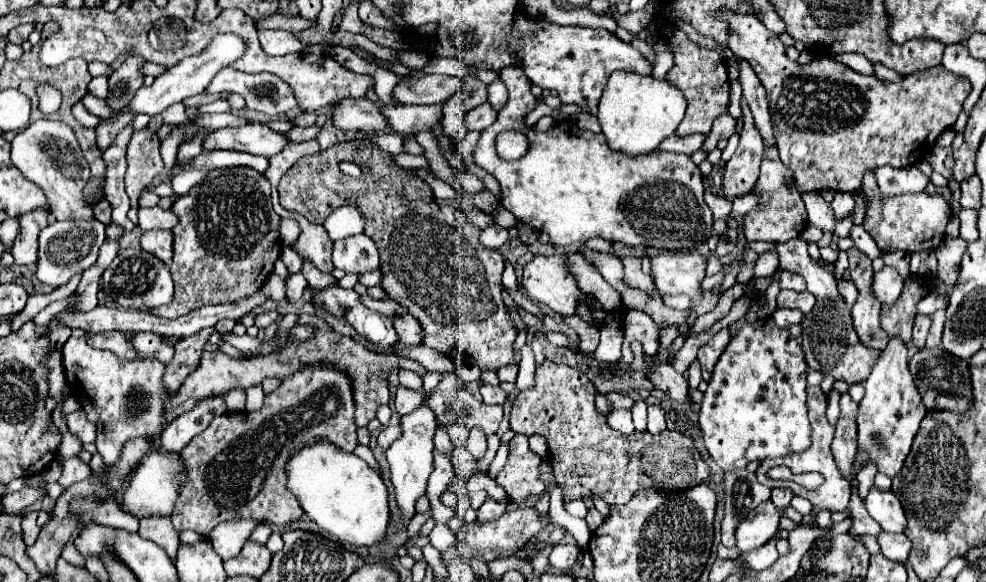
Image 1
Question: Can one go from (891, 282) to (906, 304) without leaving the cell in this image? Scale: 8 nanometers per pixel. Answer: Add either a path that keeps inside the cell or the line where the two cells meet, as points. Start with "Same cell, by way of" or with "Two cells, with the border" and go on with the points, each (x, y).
Two cells, with the border (882, 306), (891, 306), (897, 304), (897, 301), (899, 300), (899, 297), (901, 296), (901, 293), (904, 289), (904, 280)

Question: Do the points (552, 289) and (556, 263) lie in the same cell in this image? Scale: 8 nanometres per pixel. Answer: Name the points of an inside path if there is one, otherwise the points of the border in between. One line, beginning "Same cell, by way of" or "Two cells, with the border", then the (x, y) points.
Same cell, by way of (554, 276)

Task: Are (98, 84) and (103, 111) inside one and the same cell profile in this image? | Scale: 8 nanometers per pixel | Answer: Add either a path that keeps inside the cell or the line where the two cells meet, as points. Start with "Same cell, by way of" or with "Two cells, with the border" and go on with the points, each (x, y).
Two cells, with the border (88, 92), (90, 94), (93, 94), (95, 97), (98, 97), (98, 100), (106, 100)

